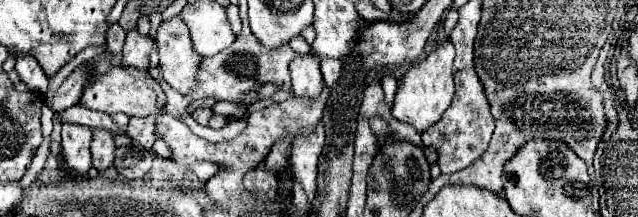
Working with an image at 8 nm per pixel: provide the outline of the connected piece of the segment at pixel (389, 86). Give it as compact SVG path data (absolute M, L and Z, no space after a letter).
M385 74L383 80L381 80L381 86L385 90L385 102L387 102L387 106L391 106L395 90L397 90L397 78L393 74Z

